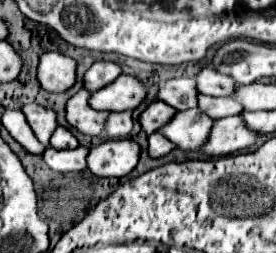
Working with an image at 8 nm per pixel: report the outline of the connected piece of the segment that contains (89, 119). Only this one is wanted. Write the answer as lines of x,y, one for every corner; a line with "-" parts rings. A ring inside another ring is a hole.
83,88
67,102
67,122
75,126
81,134
101,136
105,130
105,120
109,112
95,110
89,106
89,92

